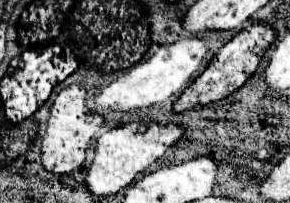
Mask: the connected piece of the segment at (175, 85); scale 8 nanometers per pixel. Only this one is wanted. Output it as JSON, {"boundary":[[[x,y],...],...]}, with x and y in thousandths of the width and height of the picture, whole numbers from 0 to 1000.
{"boundary":[[[624,172],[597,222],[555,232],[528,281],[459,320],[417,379],[403,379],[376,419],[362,419],[341,448],[341,468],[328,478],[321,537],[334,557],[355,557],[362,537],[445,557],[466,537],[507,537],[507,527],[548,517],[548,507],[576,498],[583,478],[597,478],[603,458],[617,458],[645,419],[659,369],[686,340],[707,261],[714,261],[707,192],[679,192],[666,172]]]}

